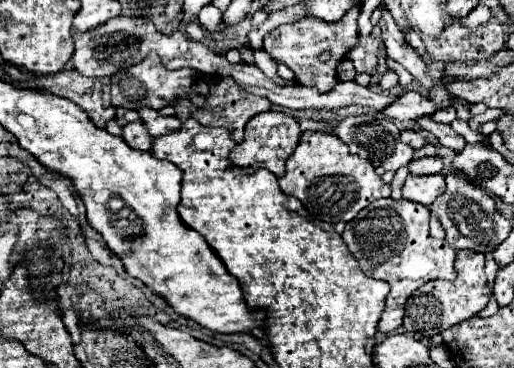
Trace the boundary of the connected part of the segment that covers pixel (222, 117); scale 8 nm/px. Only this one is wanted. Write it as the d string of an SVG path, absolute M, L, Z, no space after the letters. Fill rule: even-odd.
M220 77L214 83L210 83L210 93L204 97L204 107L196 109L190 103L190 99L178 99L178 101L174 101L172 107L174 107L176 117L180 121L186 121L188 117L194 117L196 121L200 121L202 125L208 125L208 127L226 127L226 129L230 129L234 141L240 143L244 139L244 127L246 127L246 123L254 115L258 115L262 111L270 111L272 103L266 97L256 97L256 95L246 93L244 89L238 87L238 83L232 77Z

